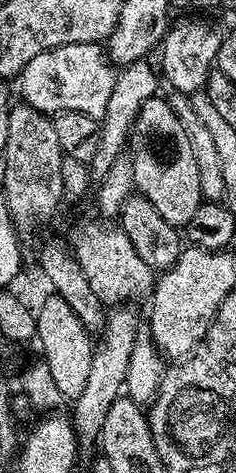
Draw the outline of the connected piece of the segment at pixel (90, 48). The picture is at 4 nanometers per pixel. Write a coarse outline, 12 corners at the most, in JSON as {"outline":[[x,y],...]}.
{"outline":[[99,43],[30,59],[21,100],[104,118],[118,71]]}

